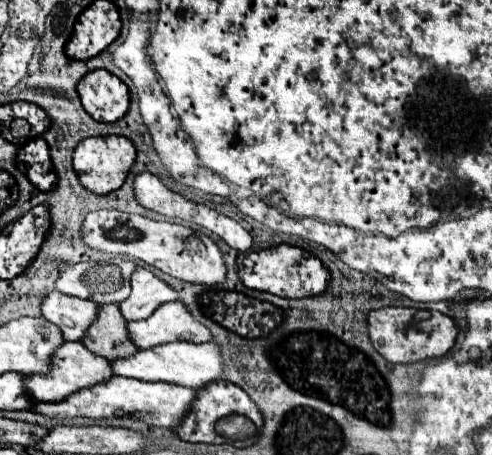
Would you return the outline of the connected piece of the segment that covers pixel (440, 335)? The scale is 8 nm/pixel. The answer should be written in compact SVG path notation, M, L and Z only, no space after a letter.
M384 307L370 311L368 315L368 333L376 351L390 363L416 363L426 359L440 359L444 357L456 343L458 327L454 319L444 313L432 311L428 321L414 321L416 309L406 307Z

